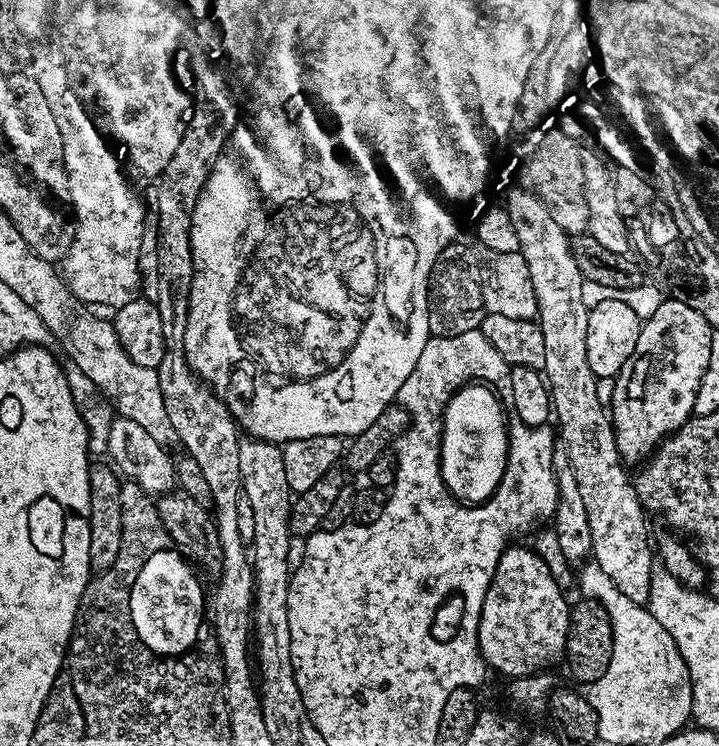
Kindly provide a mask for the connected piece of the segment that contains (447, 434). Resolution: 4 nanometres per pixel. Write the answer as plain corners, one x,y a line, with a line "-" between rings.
472,376
470,380
464,380
460,384
464,390
460,394
452,394
446,410
440,410
440,414
436,416
438,420
444,420
442,444
438,454
438,460
444,456
442,480
448,484
450,492
466,504
486,504
486,500
494,498
504,480
504,474
508,474
510,444
506,440
506,426
508,412
515,410
515,406
498,408
494,398
488,392
480,390
490,386
486,384
486,376

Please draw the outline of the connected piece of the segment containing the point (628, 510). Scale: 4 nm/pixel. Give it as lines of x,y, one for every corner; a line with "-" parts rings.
519,186
513,187
514,190
508,196
506,207
510,214
510,222
514,222
514,230
518,233
518,246
520,247
520,257
526,262
526,270
530,270
530,282
534,286
534,298
536,299
536,314
538,323
542,330
542,342
546,342
546,362
542,369
542,376
547,383
548,393
551,396
551,407
554,409
554,420
560,423
560,436
564,452
570,458
570,466
574,470
574,482
578,482
578,494
582,494
582,506
586,506
586,518
590,524
590,538
592,539
591,555
594,557
594,563
600,567
602,574
606,574
610,578
610,582
614,582
614,586
618,586
618,590
622,594
626,594
626,598
630,598
630,602
636,602
641,605
647,605
648,595
650,594
650,582
654,571
654,552
648,549
648,528
644,525
646,513
640,504
640,500
636,497
635,483
630,479
630,472
622,463
620,451
616,449
616,436
612,431
612,422
609,413
606,411
606,404
600,401
600,392
596,389
598,377
590,370
590,362
586,362
586,330
588,329
588,314
589,308
586,302
582,302
582,286
584,285
584,275
578,270
578,262
572,253
572,245
568,233
562,230
562,226
558,226
558,222
554,222
552,211
544,205
544,201
538,199
533,192
529,192
527,188

